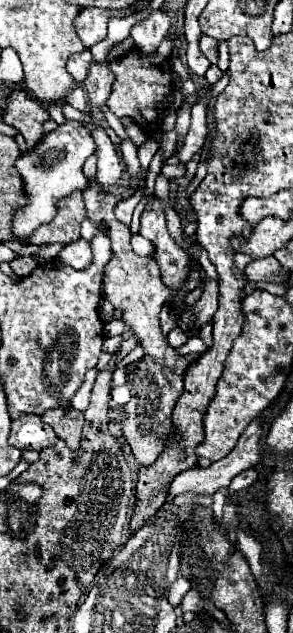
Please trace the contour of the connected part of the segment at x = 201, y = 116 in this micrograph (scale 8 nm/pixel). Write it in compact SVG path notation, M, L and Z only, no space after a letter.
M202 96L194 106L192 106L192 122L190 130L186 136L186 142L180 150L180 162L186 164L206 142L208 136L208 98Z

